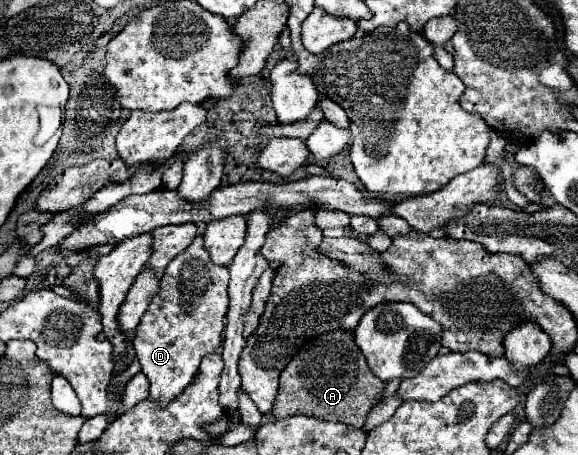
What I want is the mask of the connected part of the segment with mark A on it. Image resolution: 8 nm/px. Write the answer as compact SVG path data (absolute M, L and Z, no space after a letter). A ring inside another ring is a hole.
M330 330L316 336L312 342L308 342L306 348L288 362L288 366L280 374L280 390L272 406L272 416L288 418L288 416L302 414L302 416L312 416L318 420L332 420L332 422L342 422L354 428L362 428L370 408L380 400L384 388L386 388L386 382L382 382L380 378L372 374L364 354L358 350L354 342L354 334L348 330Z

